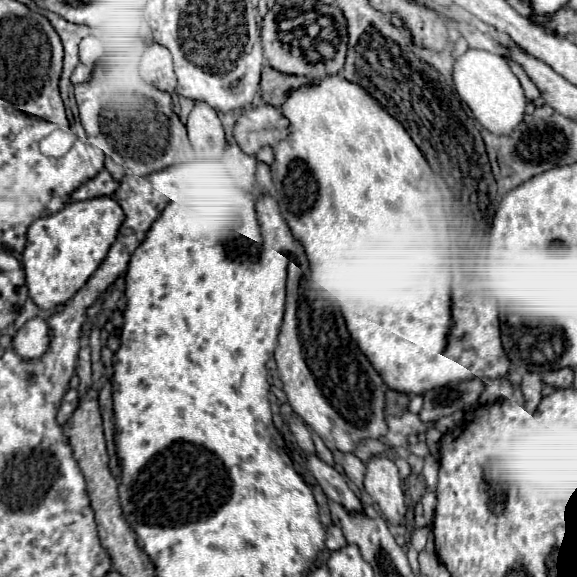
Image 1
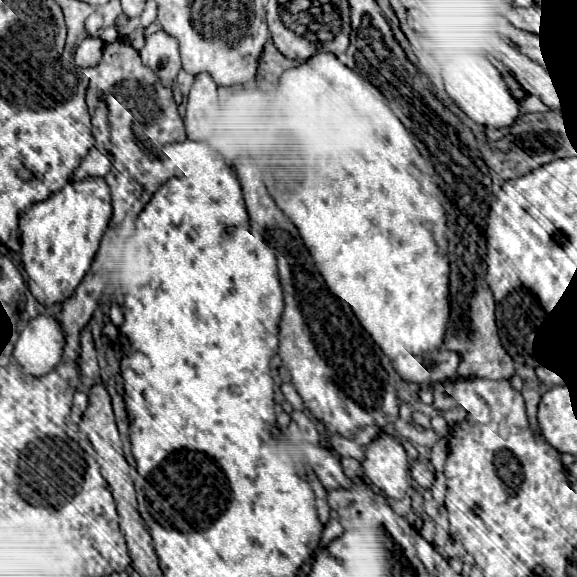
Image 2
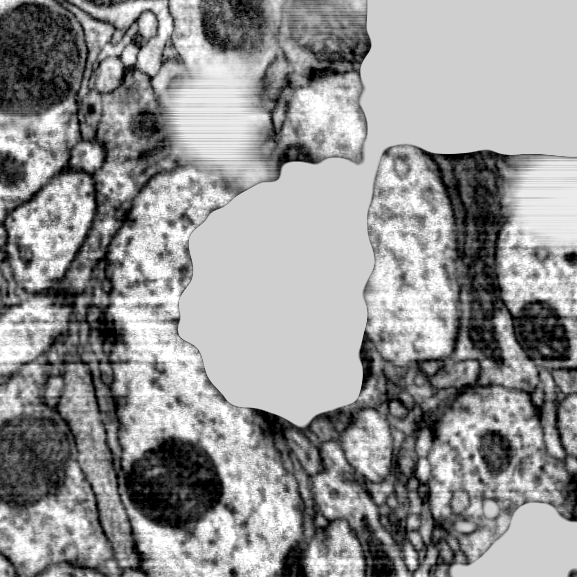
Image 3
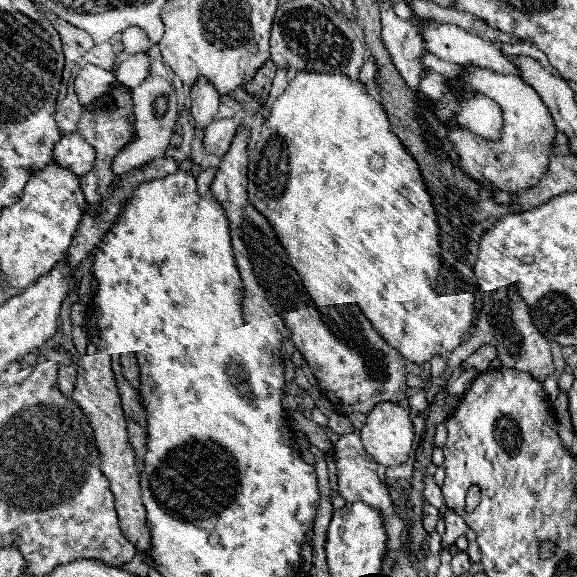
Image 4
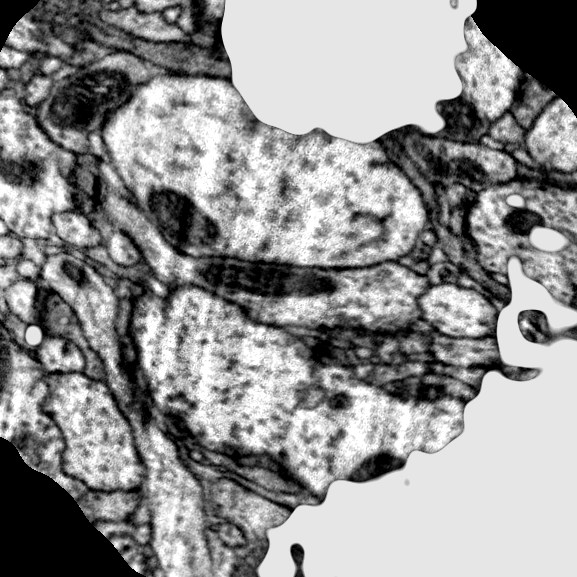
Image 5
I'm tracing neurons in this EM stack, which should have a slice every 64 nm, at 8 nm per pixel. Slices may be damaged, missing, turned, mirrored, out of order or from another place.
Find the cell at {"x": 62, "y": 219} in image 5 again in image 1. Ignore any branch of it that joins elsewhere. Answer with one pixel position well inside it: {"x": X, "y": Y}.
{"x": 206, "y": 132}

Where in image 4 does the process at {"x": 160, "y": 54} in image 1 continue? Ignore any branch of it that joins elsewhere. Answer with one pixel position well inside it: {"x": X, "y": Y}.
{"x": 155, "y": 99}

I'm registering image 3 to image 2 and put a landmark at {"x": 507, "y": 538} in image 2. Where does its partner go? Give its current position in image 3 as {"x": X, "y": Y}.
{"x": 490, "y": 528}

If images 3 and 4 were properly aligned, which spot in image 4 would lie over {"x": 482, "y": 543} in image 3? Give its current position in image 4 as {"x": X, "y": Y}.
{"x": 495, "y": 539}

